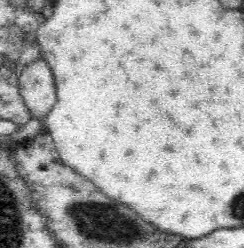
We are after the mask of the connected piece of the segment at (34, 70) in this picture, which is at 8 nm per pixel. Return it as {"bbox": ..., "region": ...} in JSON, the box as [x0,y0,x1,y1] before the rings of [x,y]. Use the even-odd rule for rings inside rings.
{"bbox":[19,60,56,120],"region":[[[43,60],[31,62],[19,74],[19,93],[31,118],[43,120],[56,104],[53,74]]]}

